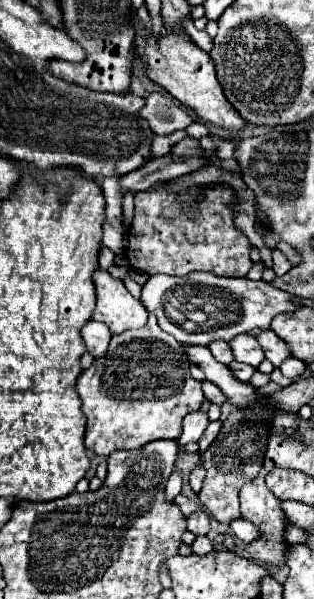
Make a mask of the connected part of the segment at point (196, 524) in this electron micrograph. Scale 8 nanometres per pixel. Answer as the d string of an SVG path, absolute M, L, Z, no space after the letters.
M195 511L187 517L187 529L195 535L207 535L211 525L209 525L209 515L205 511Z

